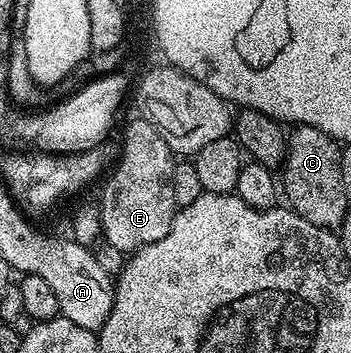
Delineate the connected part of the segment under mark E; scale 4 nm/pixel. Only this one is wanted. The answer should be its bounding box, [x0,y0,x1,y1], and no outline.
[99,118,177,254]

